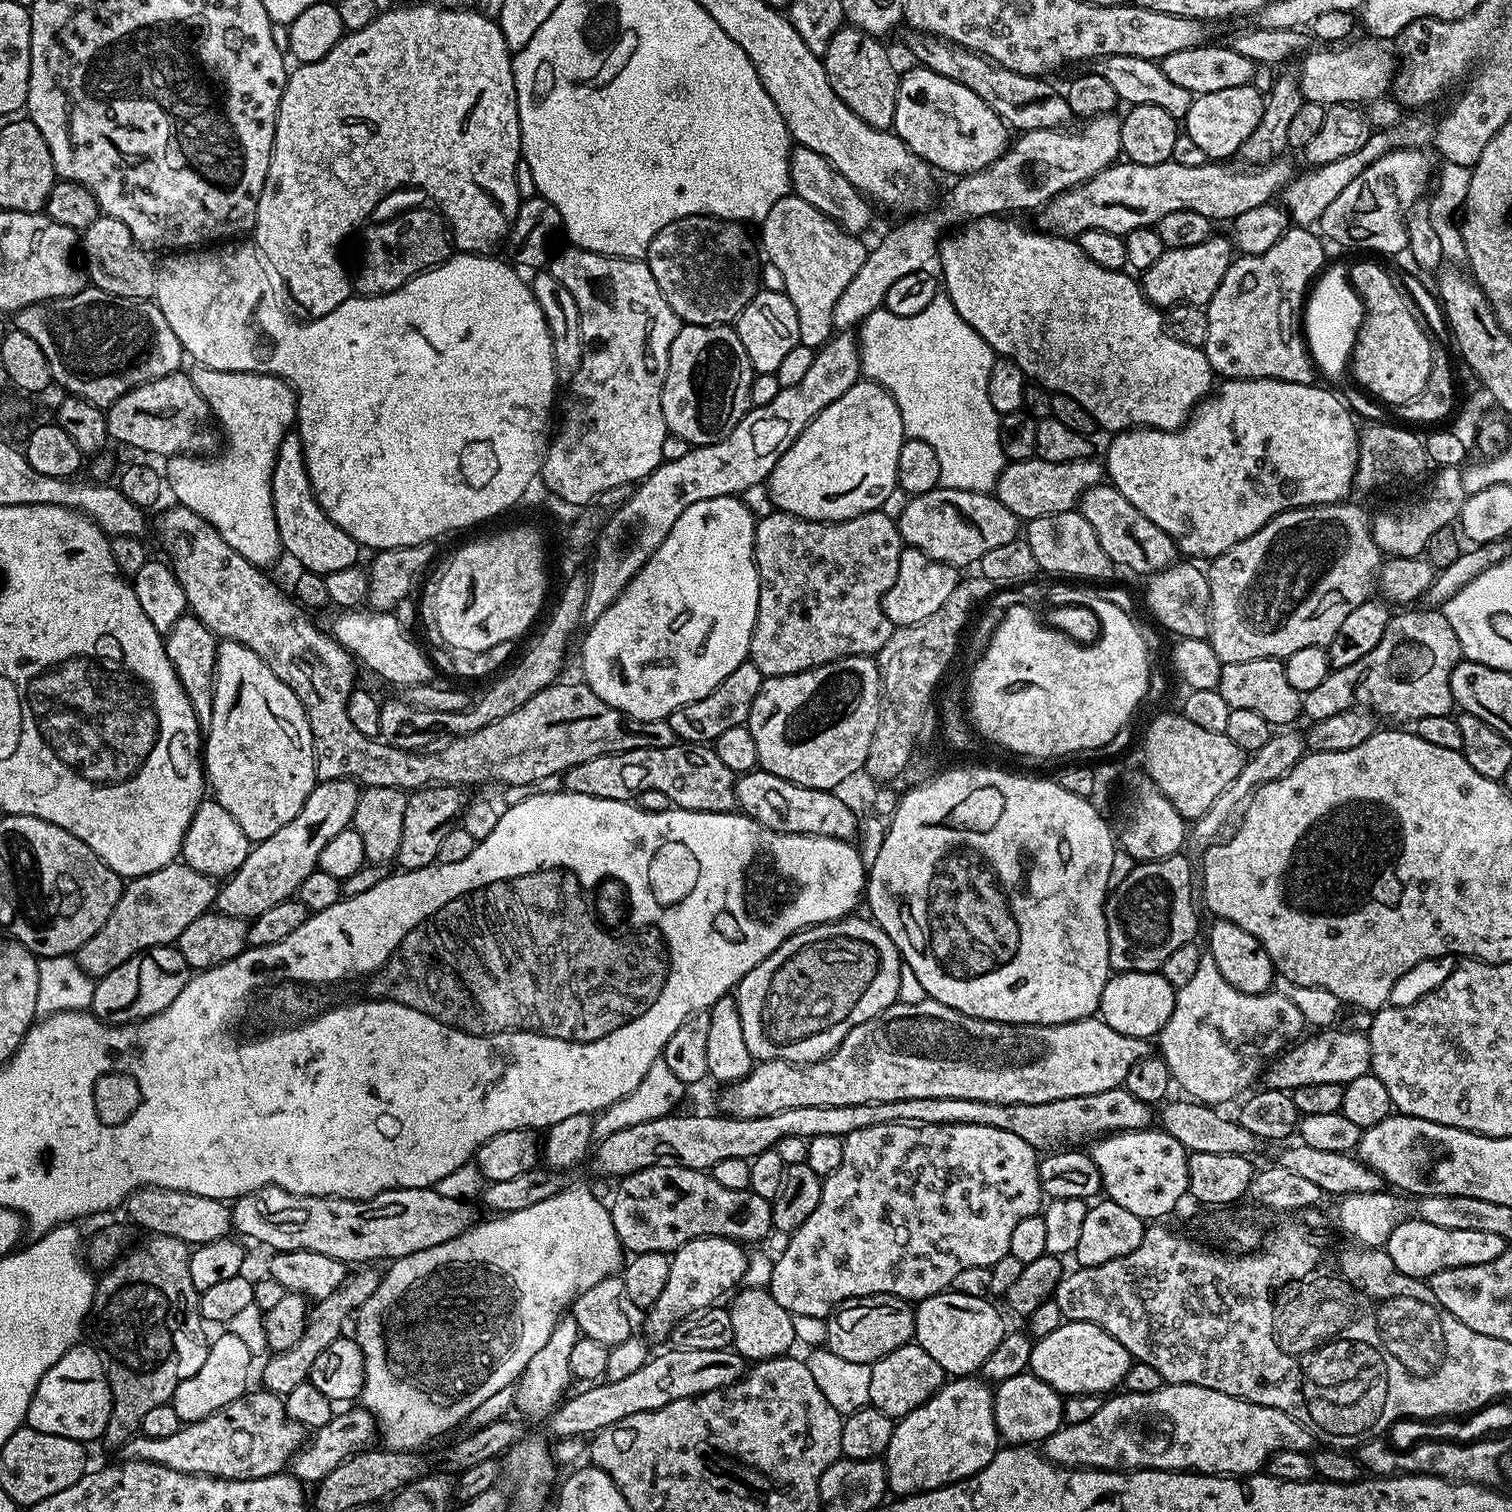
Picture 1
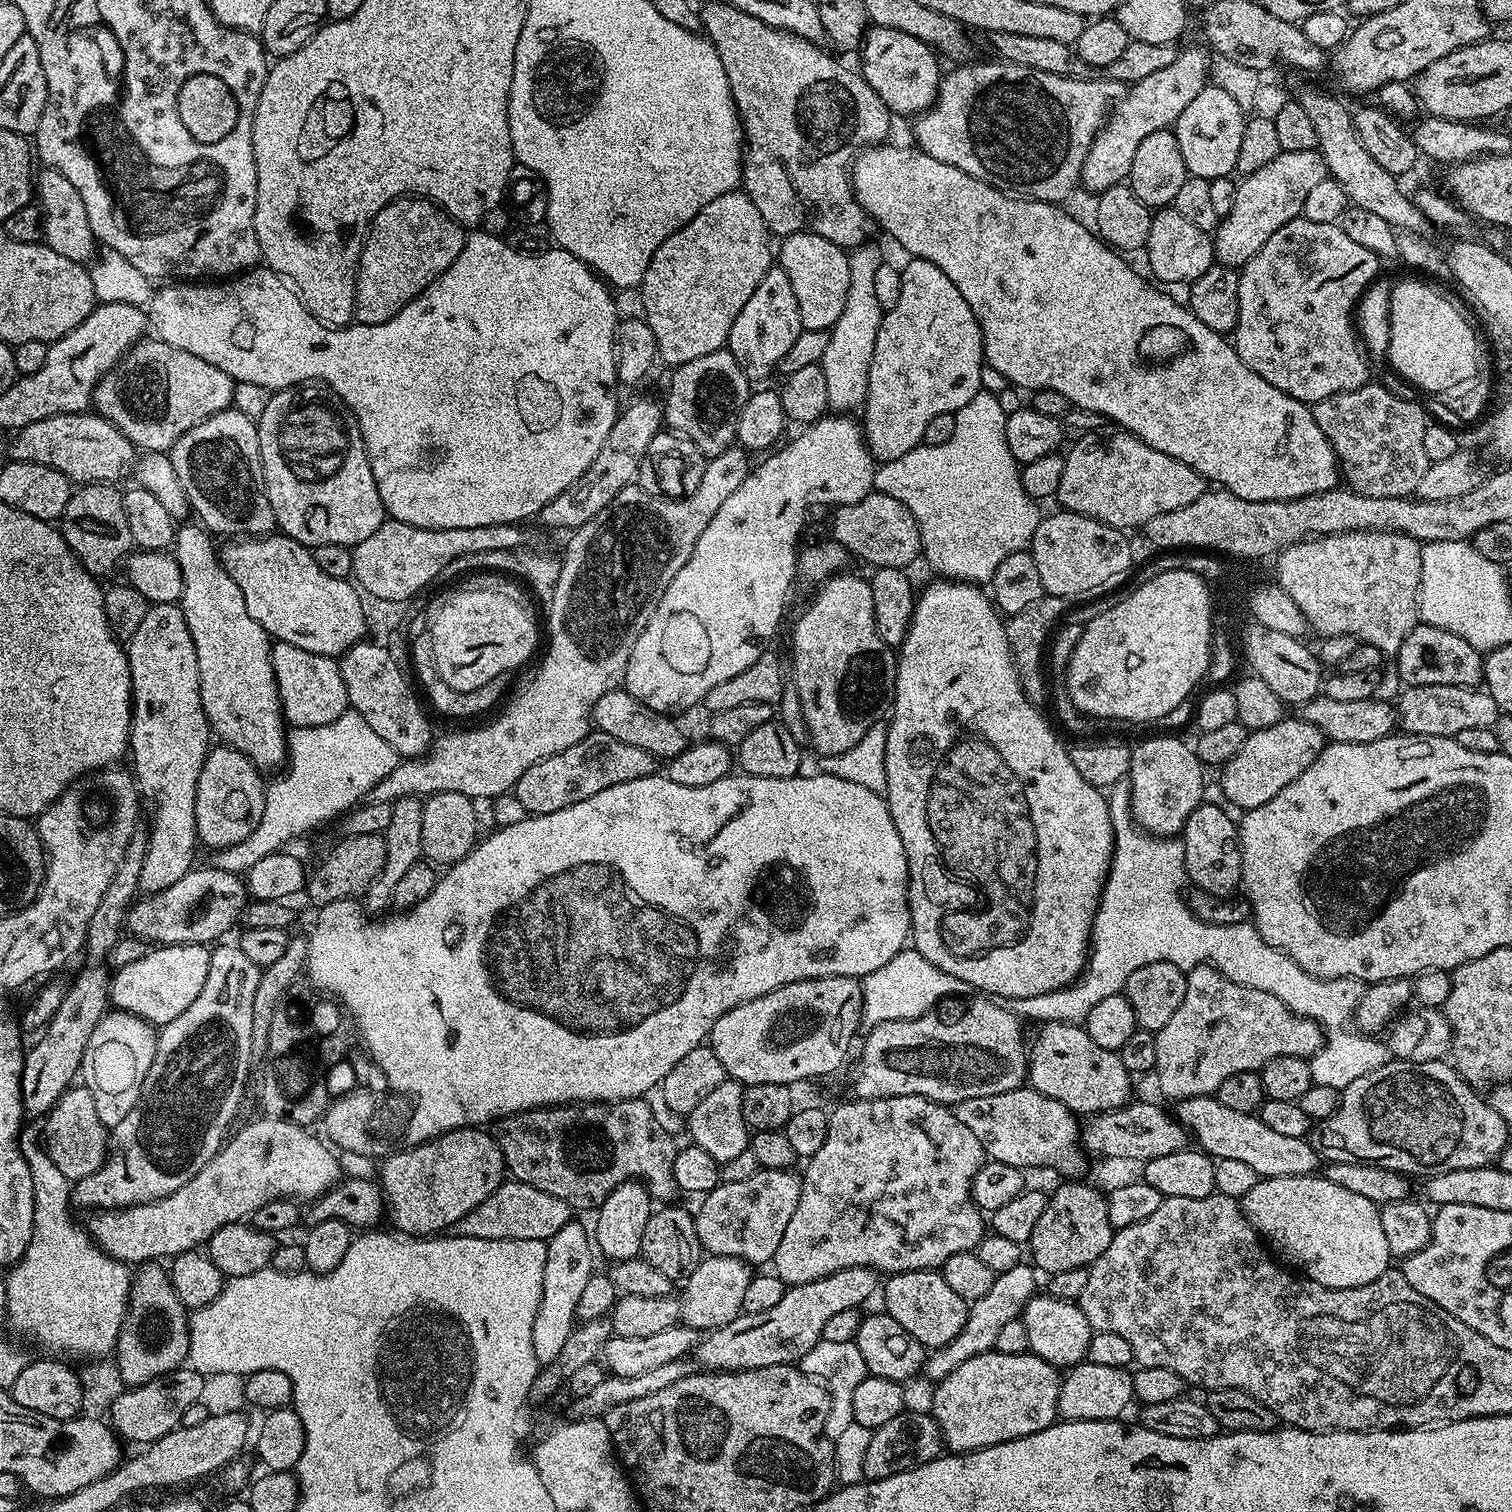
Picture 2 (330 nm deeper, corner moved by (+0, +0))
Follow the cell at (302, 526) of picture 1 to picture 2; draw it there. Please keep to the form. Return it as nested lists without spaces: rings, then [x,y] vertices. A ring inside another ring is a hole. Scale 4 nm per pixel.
[[[309,382],[273,391],[270,402],[266,402],[266,410],[262,410],[256,421],[256,429],[266,494],[274,510],[277,529],[283,535],[309,550],[318,546],[353,549],[358,542],[370,538],[378,526],[382,526],[386,513],[378,494],[378,482],[374,482],[374,470],[370,470],[362,430],[354,413],[332,389]]]

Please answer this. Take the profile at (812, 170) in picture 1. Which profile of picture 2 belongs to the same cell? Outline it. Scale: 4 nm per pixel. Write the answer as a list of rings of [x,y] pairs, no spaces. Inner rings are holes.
[[[915,258],[907,261],[908,265],[903,265],[900,277],[902,278],[902,294],[898,297],[898,303],[894,305],[894,310],[883,313],[878,326],[878,334],[874,338],[874,358],[870,358],[870,374],[868,375],[868,393],[864,395],[864,403],[862,405],[862,413],[864,412],[864,420],[862,419],[862,427],[864,430],[864,439],[868,441],[868,449],[872,451],[872,458],[877,462],[883,460],[892,460],[891,462],[900,462],[907,457],[910,450],[914,450],[924,439],[926,434],[926,425],[938,414],[946,414],[947,412],[957,412],[962,410],[962,406],[966,406],[966,402],[970,402],[974,398],[974,394],[982,391],[980,384],[984,380],[984,372],[986,373],[986,361],[984,358],[984,339],[982,338],[982,330],[978,318],[974,318],[974,310],[970,310],[966,298],[962,298],[958,286],[954,286],[954,282],[950,282],[950,278],[946,278],[946,274],[942,274],[942,270],[938,266],[934,266],[934,262],[926,262],[925,260],[917,260]]]

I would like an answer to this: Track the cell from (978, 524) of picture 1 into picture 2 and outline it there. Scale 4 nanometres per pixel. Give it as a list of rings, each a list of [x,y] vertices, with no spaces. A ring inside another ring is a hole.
[[[873,490],[862,502],[842,504],[832,516],[831,539],[837,540],[849,557],[865,560],[877,568],[907,569],[921,555],[920,531],[914,514],[898,498],[890,498],[883,490]]]

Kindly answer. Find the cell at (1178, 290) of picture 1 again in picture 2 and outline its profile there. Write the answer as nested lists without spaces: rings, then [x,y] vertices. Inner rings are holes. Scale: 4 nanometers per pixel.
[[[1316,148],[1280,151],[1266,166],[1243,177],[1236,185],[1234,207],[1223,216],[1212,236],[1217,261],[1228,268],[1243,268],[1276,231],[1303,213],[1310,189],[1326,179],[1329,179],[1328,167]]]

